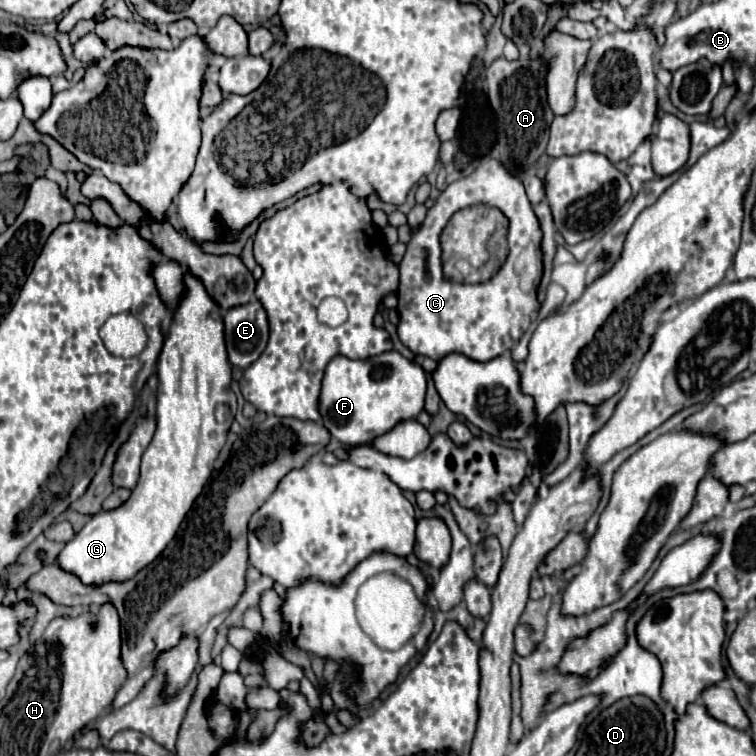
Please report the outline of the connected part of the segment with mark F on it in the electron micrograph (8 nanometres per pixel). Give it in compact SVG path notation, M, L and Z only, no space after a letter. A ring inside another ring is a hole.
M387 351L377 357L369 357L363 361L349 359L345 355L337 355L331 359L331 363L325 369L323 377L323 389L321 389L321 425L331 431L331 437L347 443L347 445L365 445L377 439L379 435L389 433L395 425L401 421L415 419L423 411L425 401L425 389L427 389L427 375L421 365L405 359L397 351Z

